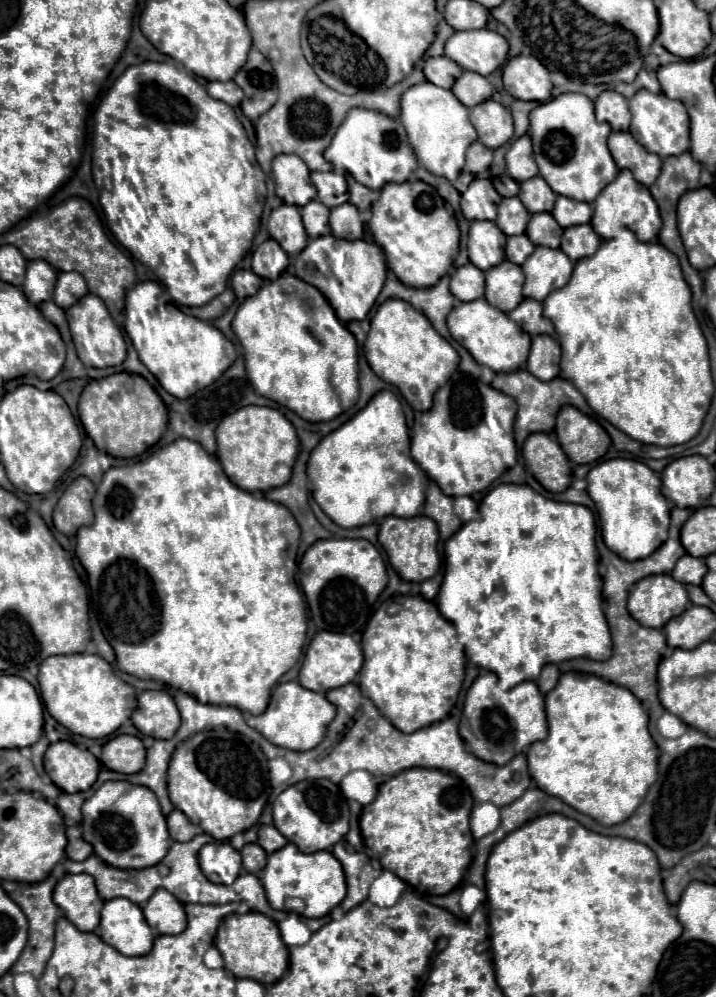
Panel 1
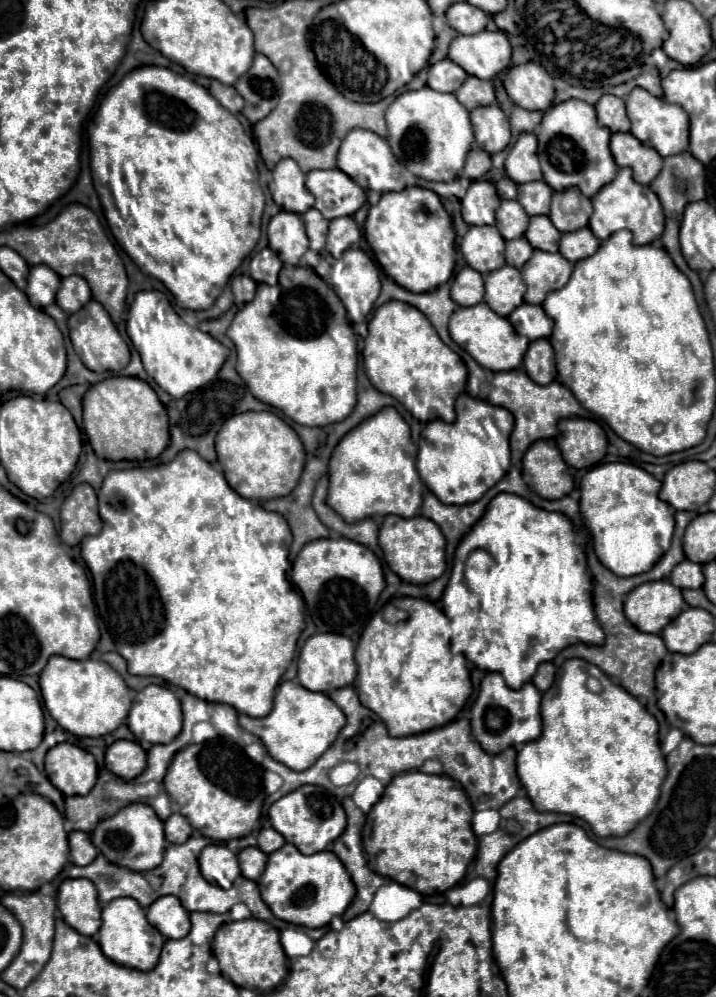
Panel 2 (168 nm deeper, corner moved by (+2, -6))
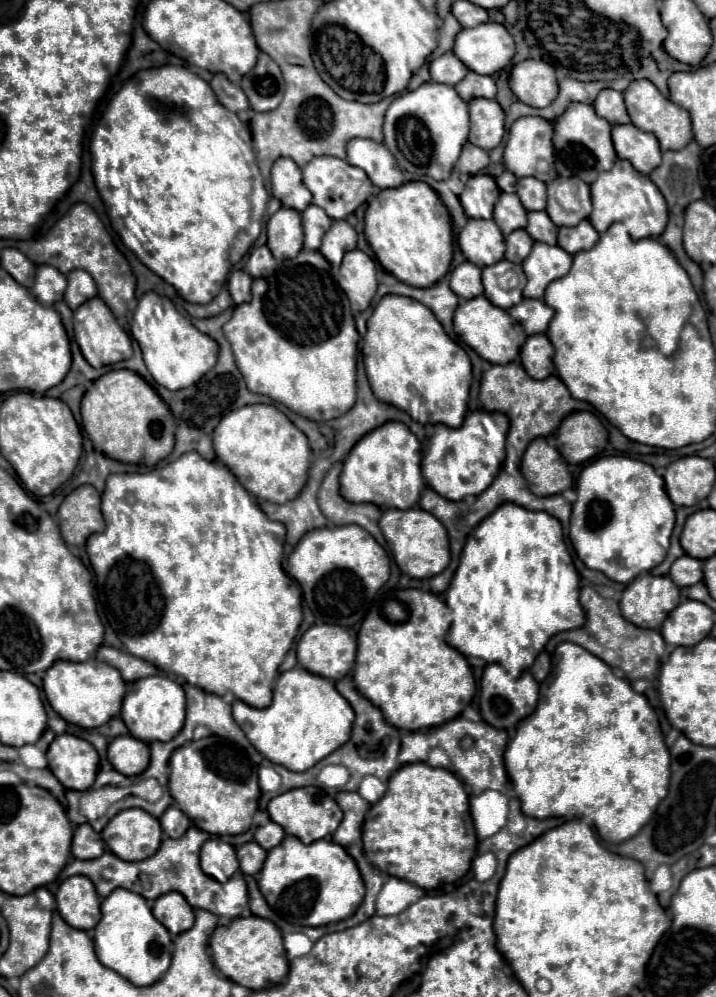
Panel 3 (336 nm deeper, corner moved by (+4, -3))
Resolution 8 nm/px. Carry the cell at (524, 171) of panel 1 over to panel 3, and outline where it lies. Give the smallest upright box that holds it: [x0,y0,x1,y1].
[504,117,556,183]

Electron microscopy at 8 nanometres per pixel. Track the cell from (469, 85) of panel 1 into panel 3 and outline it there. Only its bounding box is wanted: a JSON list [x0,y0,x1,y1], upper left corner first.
[454,71,496,103]

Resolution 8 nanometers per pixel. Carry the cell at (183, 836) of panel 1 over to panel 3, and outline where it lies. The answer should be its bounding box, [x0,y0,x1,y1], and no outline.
[160,807,192,839]

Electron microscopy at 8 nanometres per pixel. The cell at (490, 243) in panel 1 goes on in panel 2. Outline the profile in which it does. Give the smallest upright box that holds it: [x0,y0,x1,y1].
[460,226,504,274]

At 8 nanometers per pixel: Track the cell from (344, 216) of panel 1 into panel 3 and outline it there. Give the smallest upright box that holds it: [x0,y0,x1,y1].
[320,221,356,265]

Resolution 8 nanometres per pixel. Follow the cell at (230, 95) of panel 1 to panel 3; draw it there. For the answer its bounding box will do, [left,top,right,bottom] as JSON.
[210,73,248,111]

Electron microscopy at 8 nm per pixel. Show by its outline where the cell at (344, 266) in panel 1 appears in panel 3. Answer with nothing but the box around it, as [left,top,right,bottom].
[338,249,378,313]

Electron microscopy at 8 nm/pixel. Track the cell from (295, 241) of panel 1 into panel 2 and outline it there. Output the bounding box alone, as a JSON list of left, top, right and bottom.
[268,210,308,264]

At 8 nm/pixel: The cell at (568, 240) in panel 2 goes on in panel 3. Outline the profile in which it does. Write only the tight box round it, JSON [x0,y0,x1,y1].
[558,219,600,255]

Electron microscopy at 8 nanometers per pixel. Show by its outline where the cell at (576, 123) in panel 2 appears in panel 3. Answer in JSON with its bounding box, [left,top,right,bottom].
[552,103,616,183]

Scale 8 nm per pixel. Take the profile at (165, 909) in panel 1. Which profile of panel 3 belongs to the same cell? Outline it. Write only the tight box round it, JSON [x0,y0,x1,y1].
[152,891,194,935]

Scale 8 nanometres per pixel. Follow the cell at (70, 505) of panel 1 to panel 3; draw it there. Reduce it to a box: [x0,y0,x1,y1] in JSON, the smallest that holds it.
[58,485,104,545]

